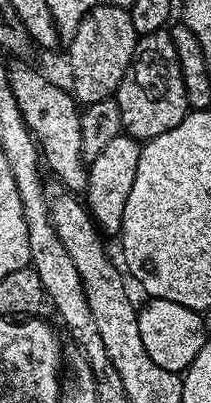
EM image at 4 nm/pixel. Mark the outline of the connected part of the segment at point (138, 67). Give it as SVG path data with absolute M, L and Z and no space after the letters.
M166 29L144 34L136 41L131 67L125 72L113 97L119 106L122 129L136 140L156 138L161 136L161 132L169 132L169 128L177 128L177 124L181 124L189 107L181 64Z

